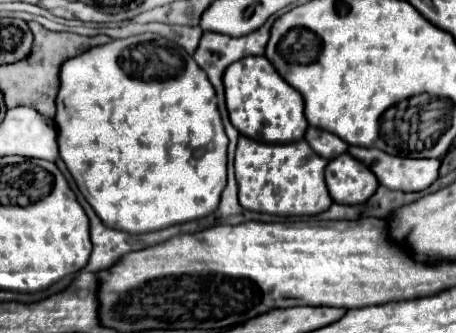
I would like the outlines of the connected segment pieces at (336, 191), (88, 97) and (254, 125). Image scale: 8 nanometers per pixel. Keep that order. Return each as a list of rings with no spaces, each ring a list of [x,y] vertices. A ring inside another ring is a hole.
[[[344,153],[328,161],[326,185],[336,203],[356,205],[368,201],[374,195],[378,189],[378,179],[368,167],[364,167],[364,163]]]
[[[144,33],[144,35],[134,35],[128,39],[116,39],[108,45],[100,45],[94,49],[88,49],[86,53],[68,59],[62,69],[60,69],[60,91],[56,99],[56,127],[58,127],[58,147],[60,147],[60,157],[66,163],[68,171],[72,173],[80,193],[84,199],[92,205],[92,209],[108,223],[108,227],[116,227],[118,231],[128,231],[132,235],[140,233],[150,233],[158,229],[166,229],[170,225],[202,219],[218,207],[222,189],[226,187],[226,147],[228,147],[228,137],[224,133],[224,125],[216,107],[216,93],[214,87],[208,83],[208,77],[200,67],[196,67],[196,61],[178,45],[166,41],[166,39],[152,39],[160,37],[154,33]]]
[[[244,57],[232,63],[224,73],[224,87],[226,87],[226,107],[230,113],[230,121],[240,131],[240,135],[260,143],[294,143],[304,139],[308,121],[304,117],[302,95],[278,75],[278,71],[272,67],[272,63],[268,63],[266,57]]]

